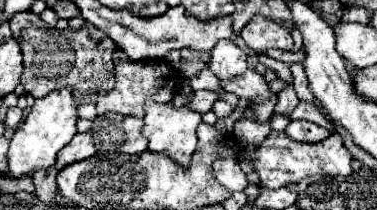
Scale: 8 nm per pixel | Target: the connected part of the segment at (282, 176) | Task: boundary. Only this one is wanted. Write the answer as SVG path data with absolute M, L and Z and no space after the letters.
M272 133L256 149L254 169L260 175L260 185L264 189L280 189L280 187L290 187L298 183L300 179L308 175L316 175L316 173L348 175L352 171L352 155L342 145L342 137L338 133L332 133L326 141L318 145L302 145L298 141L290 141L290 137L282 133Z

